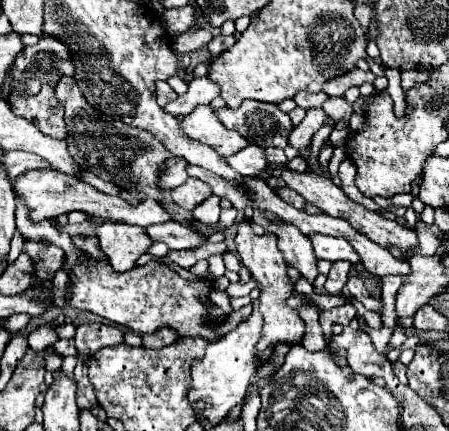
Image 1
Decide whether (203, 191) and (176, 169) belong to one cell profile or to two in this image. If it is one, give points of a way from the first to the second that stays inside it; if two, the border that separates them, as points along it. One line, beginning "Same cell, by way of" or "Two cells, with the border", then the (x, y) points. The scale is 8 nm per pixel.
Two cells, with the border (171, 190), (182, 185), (182, 183), (184, 183), (184, 181), (186, 181), (186, 179), (189, 176)

